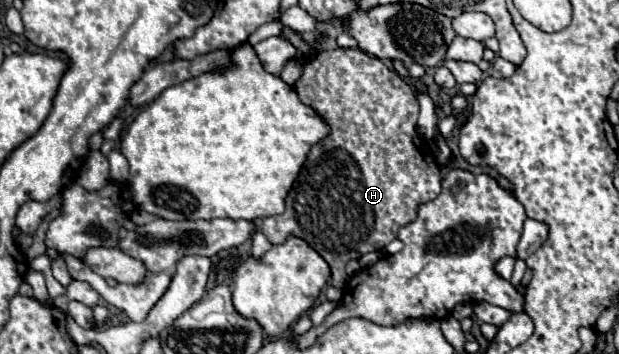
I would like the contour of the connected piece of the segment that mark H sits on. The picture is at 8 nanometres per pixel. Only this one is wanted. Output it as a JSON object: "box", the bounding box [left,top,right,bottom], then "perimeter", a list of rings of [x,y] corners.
{"box":[260,48,440,288],"perimeter":[[[360,48],[320,52],[304,64],[304,74],[294,84],[294,90],[306,106],[314,108],[318,116],[326,120],[330,134],[312,148],[310,160],[304,162],[292,190],[286,196],[284,214],[264,218],[260,232],[264,232],[272,244],[282,244],[290,234],[304,238],[330,264],[332,286],[346,288],[346,262],[360,258],[366,252],[384,250],[402,226],[416,220],[418,206],[440,194],[440,166],[434,152],[430,148],[426,150],[424,140],[416,132],[416,92],[380,58],[370,56]]]}

